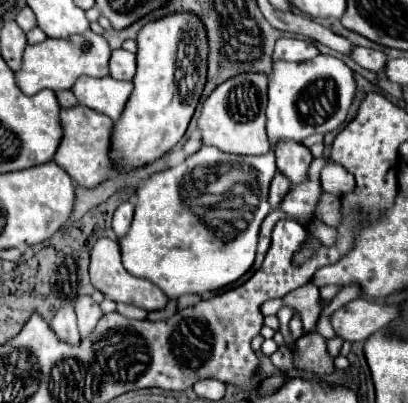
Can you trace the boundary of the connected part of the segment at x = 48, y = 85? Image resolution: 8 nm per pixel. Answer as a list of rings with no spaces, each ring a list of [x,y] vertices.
[[[87,31],[83,35],[73,35],[69,39],[45,39],[43,43],[29,45],[23,55],[23,67],[17,73],[17,85],[25,95],[35,95],[41,89],[71,89],[77,77],[107,77],[109,75],[111,49],[105,37]]]

